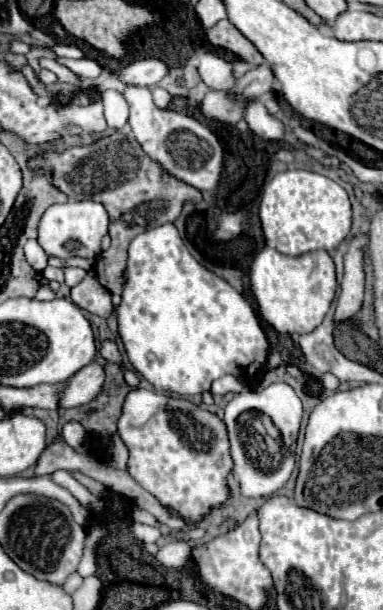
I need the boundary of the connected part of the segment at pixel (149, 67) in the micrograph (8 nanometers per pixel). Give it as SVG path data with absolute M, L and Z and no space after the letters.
M143 58L143 60L135 60L127 66L121 68L119 76L125 84L133 84L133 86L155 86L159 80L163 80L169 72L169 66L163 60L157 58Z

